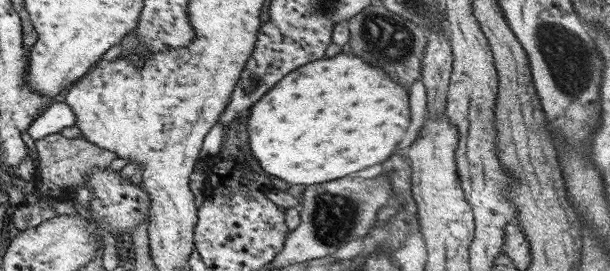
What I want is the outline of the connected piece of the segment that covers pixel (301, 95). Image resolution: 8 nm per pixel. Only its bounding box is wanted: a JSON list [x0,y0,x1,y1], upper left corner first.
[246,52,410,187]

